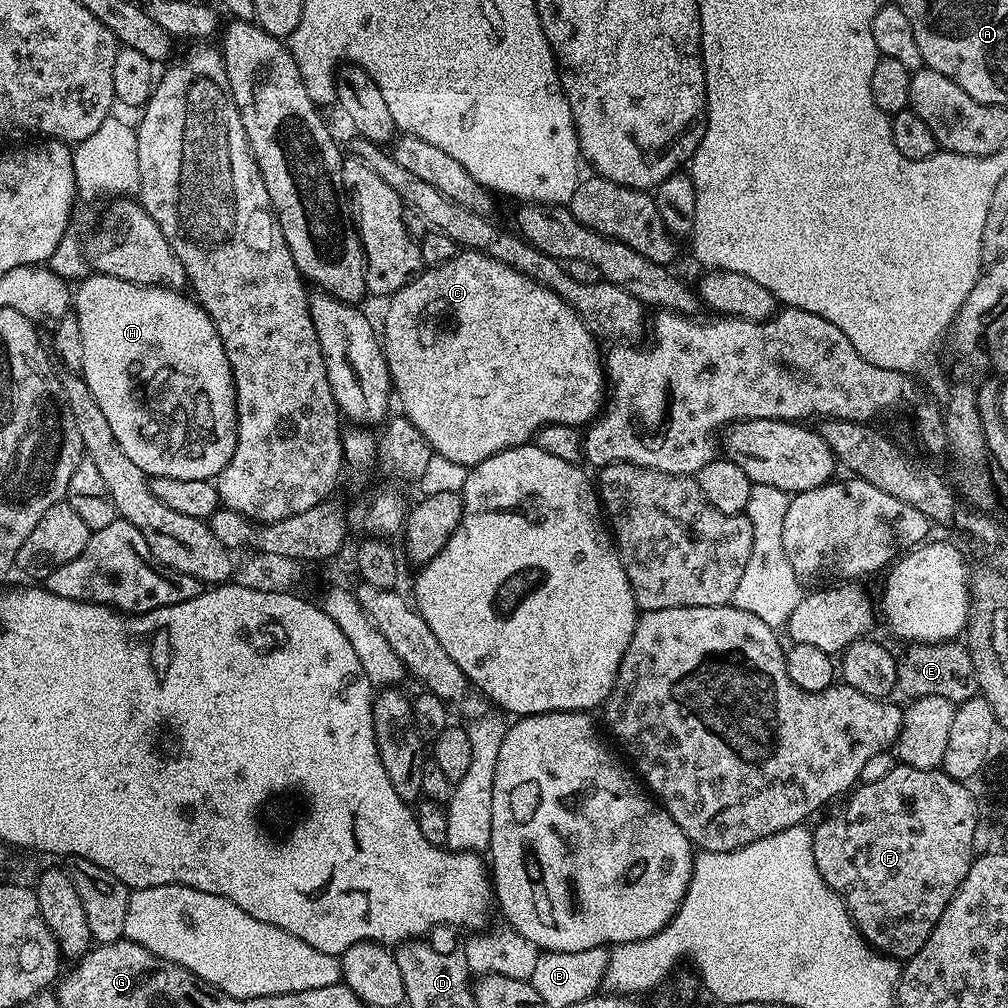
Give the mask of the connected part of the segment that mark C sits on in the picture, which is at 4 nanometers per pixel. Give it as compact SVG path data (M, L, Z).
M471 250L457 251L456 257L445 264L437 264L421 271L402 290L398 290L387 301L388 313L384 316L382 328L382 347L384 359L388 361L388 375L392 378L395 395L400 395L403 415L408 417L426 438L433 453L452 464L475 466L494 454L508 448L527 445L540 429L547 424L587 425L596 419L606 396L606 368L602 363L602 348L596 345L592 337L593 329L585 324L584 319L569 306L565 300L550 289L542 287L536 280L531 280L517 268L496 260L484 252Z

